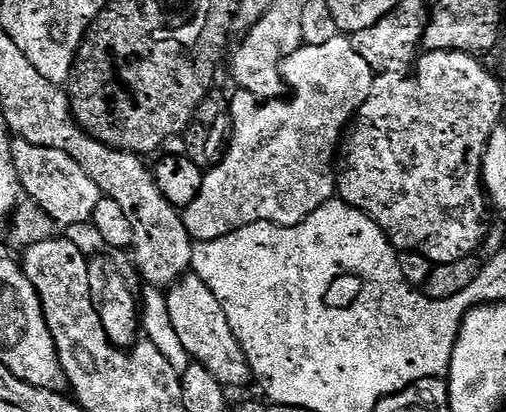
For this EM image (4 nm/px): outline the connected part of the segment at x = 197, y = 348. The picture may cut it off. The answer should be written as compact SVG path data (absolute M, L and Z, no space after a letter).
M185 275L167 290L166 300L170 311L170 323L174 327L174 335L178 335L178 343L186 347L189 358L195 364L206 367L208 371L225 387L244 385L253 380L253 373L248 366L244 348L238 343L234 331L230 327L228 313L224 304L195 275Z

